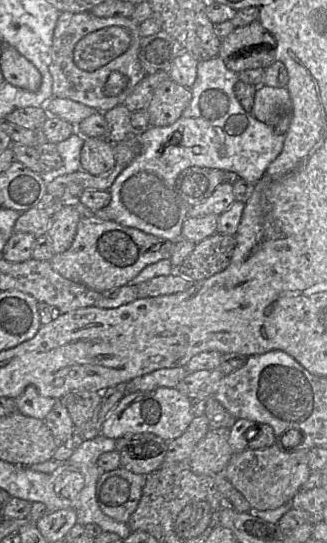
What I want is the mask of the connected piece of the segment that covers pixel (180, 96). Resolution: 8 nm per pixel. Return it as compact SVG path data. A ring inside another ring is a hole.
M172 80L158 85L145 113L150 126L164 127L175 123L192 99L190 88L185 88Z

